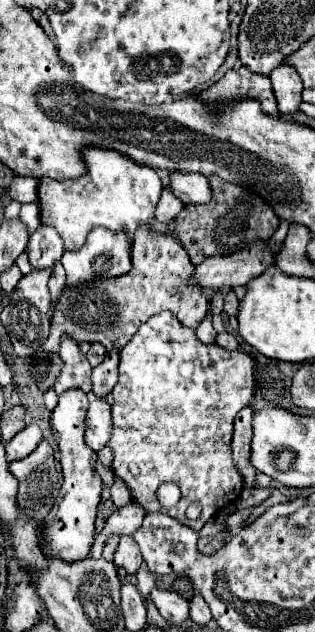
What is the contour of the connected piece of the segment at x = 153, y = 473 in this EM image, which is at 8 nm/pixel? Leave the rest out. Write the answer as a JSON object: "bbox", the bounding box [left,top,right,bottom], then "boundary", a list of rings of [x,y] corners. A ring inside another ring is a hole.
{"bbox":[106,312,254,532],"boundary":[[[162,312],[140,326],[132,340],[120,350],[120,376],[112,396],[112,438],[106,444],[114,454],[110,468],[116,478],[128,486],[132,500],[148,514],[166,512],[198,532],[216,512],[240,496],[244,480],[232,462],[230,442],[236,414],[254,400],[254,360],[248,354],[202,344],[194,328],[178,322],[174,314]],[[164,482],[174,482],[182,490],[180,502],[166,510],[156,500],[156,490]],[[190,504],[202,506],[196,520],[186,518]]]}

